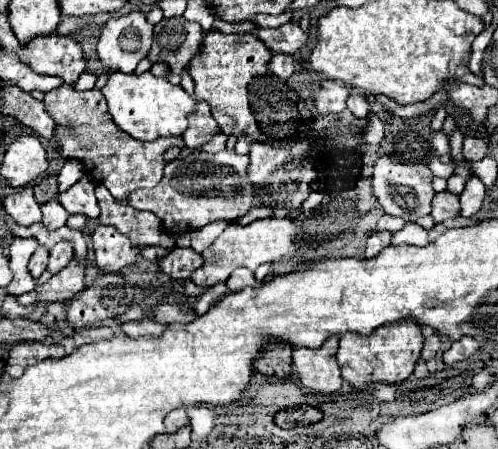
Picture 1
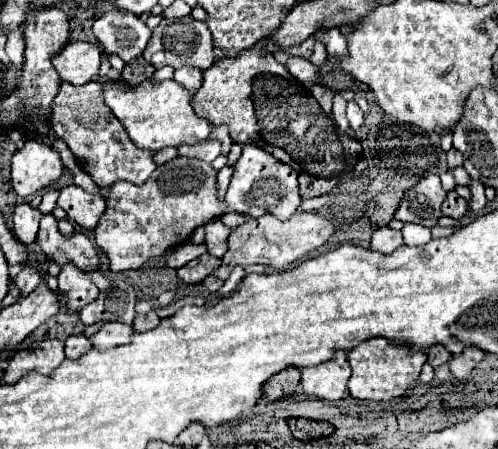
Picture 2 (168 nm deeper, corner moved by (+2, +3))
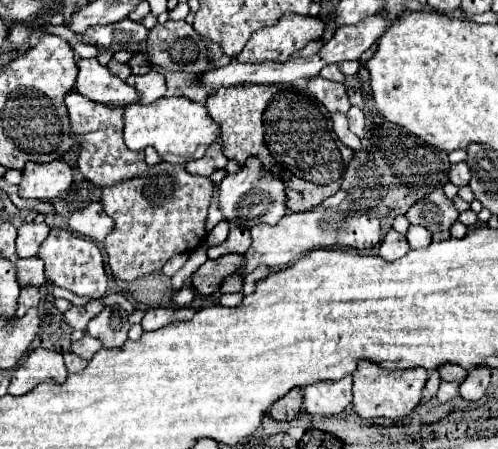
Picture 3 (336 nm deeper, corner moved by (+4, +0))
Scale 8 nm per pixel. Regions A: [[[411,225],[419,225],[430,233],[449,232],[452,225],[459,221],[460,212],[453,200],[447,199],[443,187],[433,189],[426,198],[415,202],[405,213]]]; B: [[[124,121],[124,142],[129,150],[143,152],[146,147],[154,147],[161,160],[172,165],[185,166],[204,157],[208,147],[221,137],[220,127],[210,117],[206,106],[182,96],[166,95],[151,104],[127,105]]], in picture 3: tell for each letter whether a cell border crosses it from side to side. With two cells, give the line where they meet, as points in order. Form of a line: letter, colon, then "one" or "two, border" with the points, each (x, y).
A: one
B: one

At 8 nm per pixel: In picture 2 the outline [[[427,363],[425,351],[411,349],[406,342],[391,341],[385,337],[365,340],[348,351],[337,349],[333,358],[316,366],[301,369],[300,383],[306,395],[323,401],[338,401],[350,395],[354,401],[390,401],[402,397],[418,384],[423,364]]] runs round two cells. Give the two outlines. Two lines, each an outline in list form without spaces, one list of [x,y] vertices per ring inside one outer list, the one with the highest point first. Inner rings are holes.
[[[385,337],[369,338],[345,353],[351,369],[347,393],[354,401],[388,402],[397,396],[402,397],[418,384],[423,364],[427,363],[425,351],[411,349],[406,342],[391,341]]]
[[[337,349],[333,358],[301,369],[300,383],[306,395],[323,401],[338,401],[347,393],[351,369],[345,351]]]

